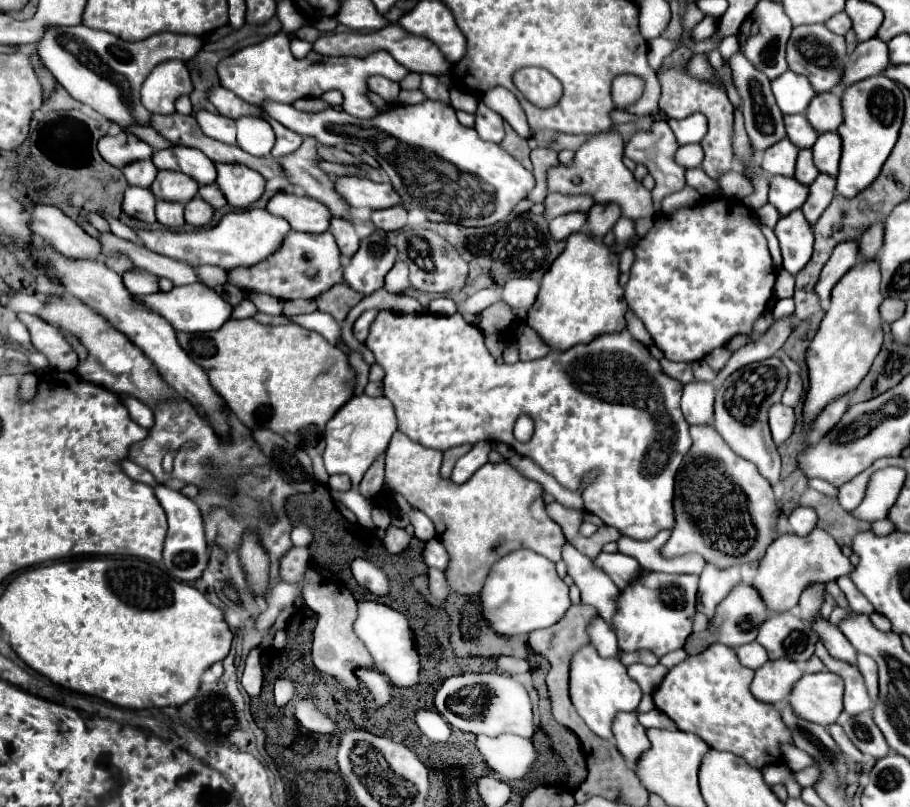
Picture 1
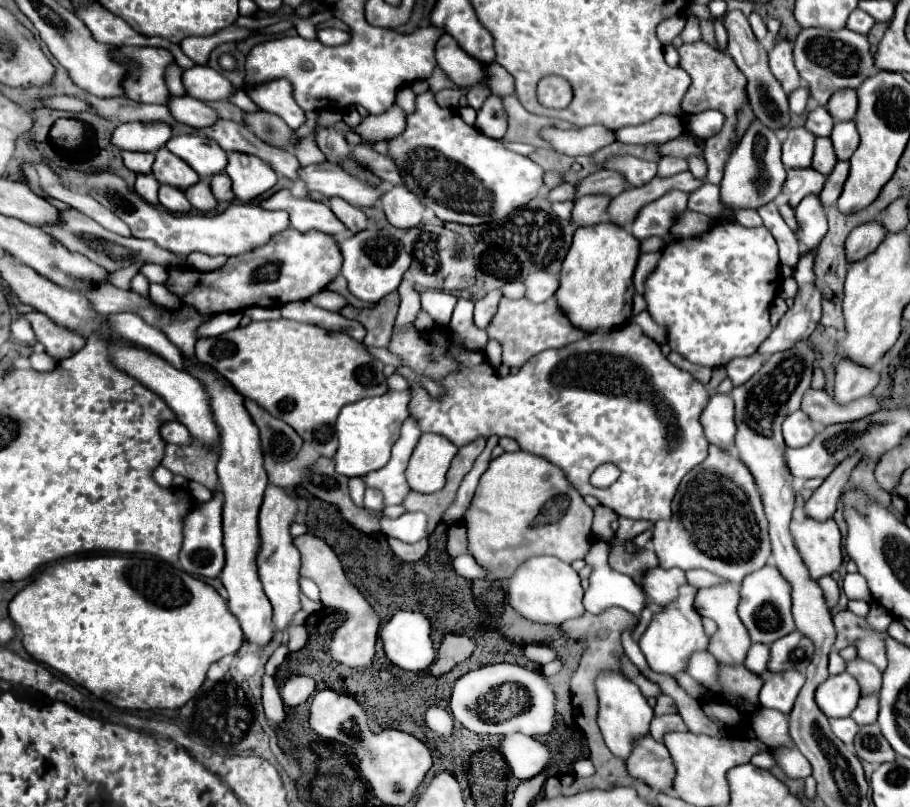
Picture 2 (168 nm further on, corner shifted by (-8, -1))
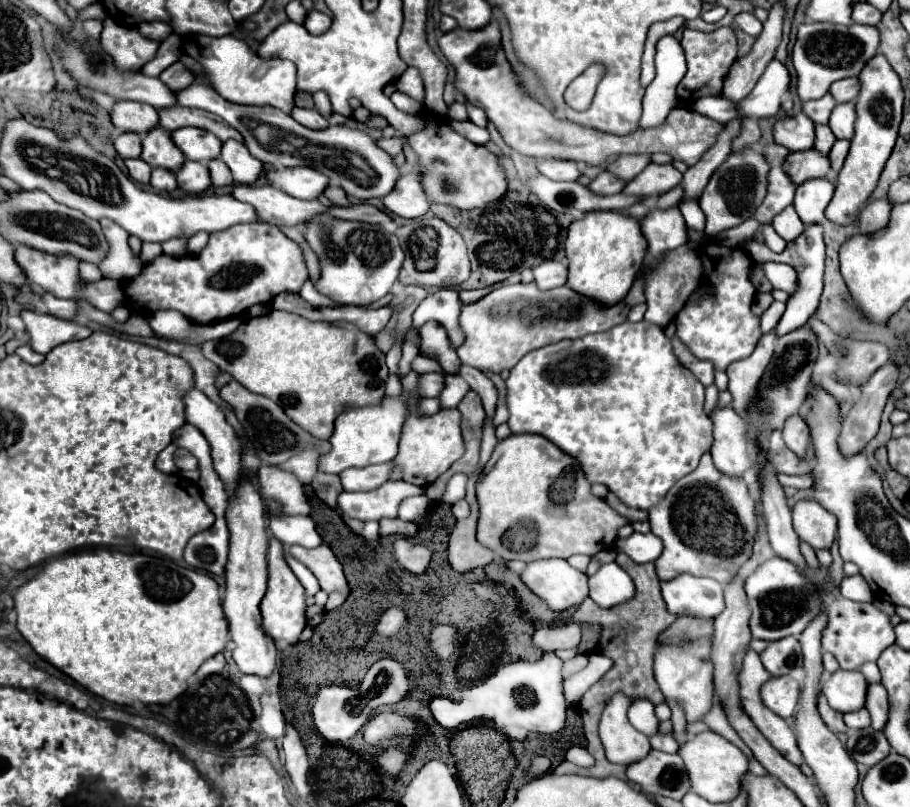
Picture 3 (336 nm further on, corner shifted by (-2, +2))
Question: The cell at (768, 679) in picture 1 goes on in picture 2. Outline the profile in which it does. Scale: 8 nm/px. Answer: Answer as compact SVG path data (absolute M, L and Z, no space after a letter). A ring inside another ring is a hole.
M786 670L784 674L772 674L760 690L758 696L760 706L780 710L782 714L790 714L802 686L804 686L804 674L796 670Z

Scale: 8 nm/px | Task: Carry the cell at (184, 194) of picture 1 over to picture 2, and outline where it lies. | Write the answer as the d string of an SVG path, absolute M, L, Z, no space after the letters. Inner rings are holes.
M160 148L156 152L152 174L160 184L170 184L180 190L186 190L200 180L200 176L184 160L170 154L168 148Z

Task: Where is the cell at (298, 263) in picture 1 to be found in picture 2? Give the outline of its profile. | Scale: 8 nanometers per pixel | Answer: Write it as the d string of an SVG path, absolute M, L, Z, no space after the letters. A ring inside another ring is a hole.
M292 228L274 234L264 246L250 252L232 256L224 266L212 272L200 272L190 268L168 270L168 282L164 286L180 298L188 308L200 314L238 312L250 306L278 306L294 300L308 300L318 294L340 272L340 250L336 240L318 230L298 232Z

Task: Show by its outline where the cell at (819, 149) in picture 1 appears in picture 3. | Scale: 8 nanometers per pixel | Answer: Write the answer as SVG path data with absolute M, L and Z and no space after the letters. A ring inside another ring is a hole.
M850 101L850 103L842 103L842 105L834 107L828 127L832 129L836 139L848 139L850 141L854 135L854 121L856 121L854 101Z

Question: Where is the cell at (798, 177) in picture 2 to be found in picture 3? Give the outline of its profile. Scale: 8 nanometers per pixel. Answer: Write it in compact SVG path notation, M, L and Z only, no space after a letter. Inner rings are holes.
M810 149L810 151L790 153L782 169L786 169L786 175L790 175L790 181L794 185L800 185L808 179L824 179L830 171L830 161L828 157Z

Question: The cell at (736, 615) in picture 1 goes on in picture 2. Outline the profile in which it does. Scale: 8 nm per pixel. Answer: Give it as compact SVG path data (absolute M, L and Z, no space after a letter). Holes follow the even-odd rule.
M764 566L756 574L750 574L742 582L740 590L740 606L738 606L740 620L750 632L752 642L772 644L778 638L796 630L794 616L792 616L792 586L774 566Z

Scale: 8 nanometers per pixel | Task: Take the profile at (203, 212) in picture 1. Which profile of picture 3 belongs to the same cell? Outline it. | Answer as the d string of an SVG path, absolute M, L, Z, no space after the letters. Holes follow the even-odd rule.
M186 161L182 169L176 173L176 179L178 179L178 187L186 195L200 195L212 183L208 167L204 163L194 163L194 161Z

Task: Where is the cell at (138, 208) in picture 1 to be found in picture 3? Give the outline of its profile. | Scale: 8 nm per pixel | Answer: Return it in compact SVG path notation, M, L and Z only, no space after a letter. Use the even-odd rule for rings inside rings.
M126 159L126 167L128 167L130 177L132 177L136 183L140 183L140 185L144 185L144 187L150 185L150 173L152 173L152 169L150 169L142 159Z

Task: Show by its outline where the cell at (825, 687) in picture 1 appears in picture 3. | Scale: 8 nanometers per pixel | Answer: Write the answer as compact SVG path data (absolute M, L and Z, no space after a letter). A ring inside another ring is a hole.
M838 669L822 683L822 693L832 709L840 713L858 711L864 707L866 679L860 671Z

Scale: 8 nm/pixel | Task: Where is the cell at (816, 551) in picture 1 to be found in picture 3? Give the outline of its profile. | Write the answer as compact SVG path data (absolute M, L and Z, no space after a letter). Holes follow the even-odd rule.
M798 501L792 509L796 535L812 549L830 549L836 539L836 517L816 501Z

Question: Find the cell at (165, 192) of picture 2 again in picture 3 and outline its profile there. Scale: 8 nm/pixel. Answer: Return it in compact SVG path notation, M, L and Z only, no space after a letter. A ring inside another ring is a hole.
M152 169L150 187L158 193L172 193L176 189L176 175L166 169Z

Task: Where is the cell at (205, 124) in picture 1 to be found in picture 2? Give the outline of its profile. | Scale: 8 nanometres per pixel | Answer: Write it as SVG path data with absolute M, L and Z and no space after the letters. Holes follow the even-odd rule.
M170 96L166 108L170 110L172 118L176 118L176 122L188 124L192 128L204 128L218 120L216 112L210 106L192 96Z

